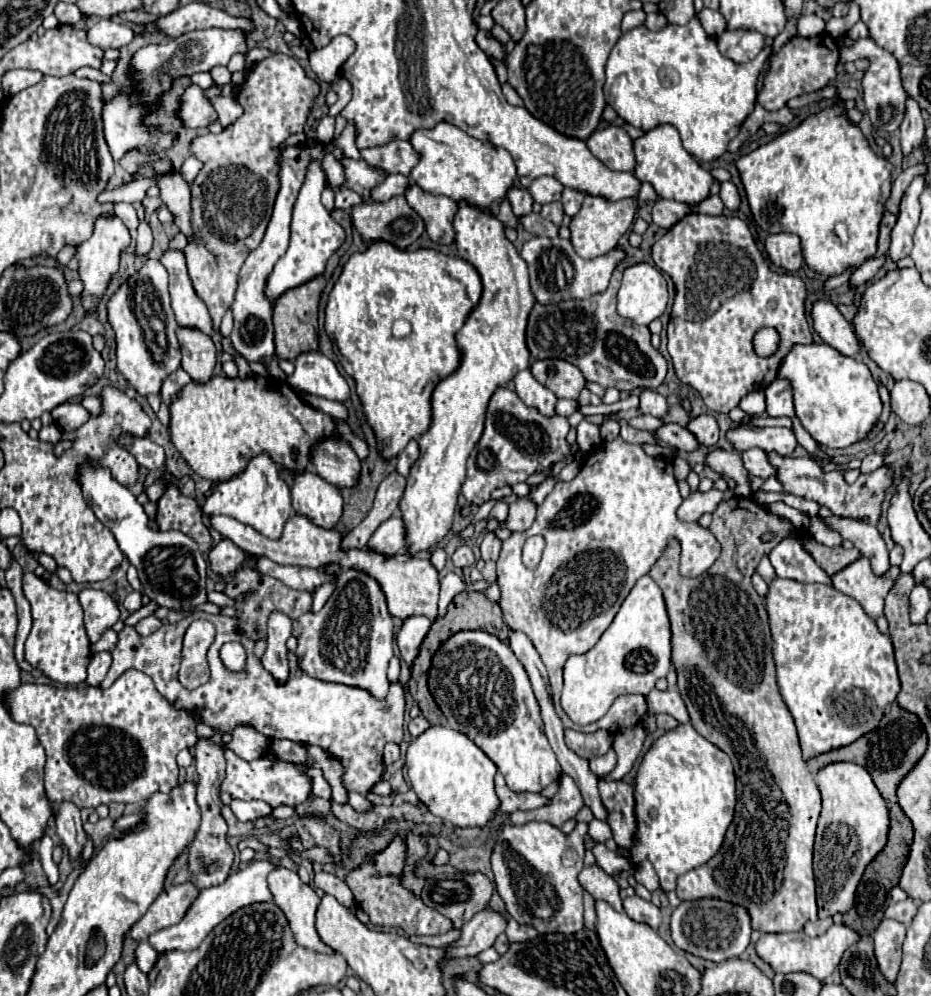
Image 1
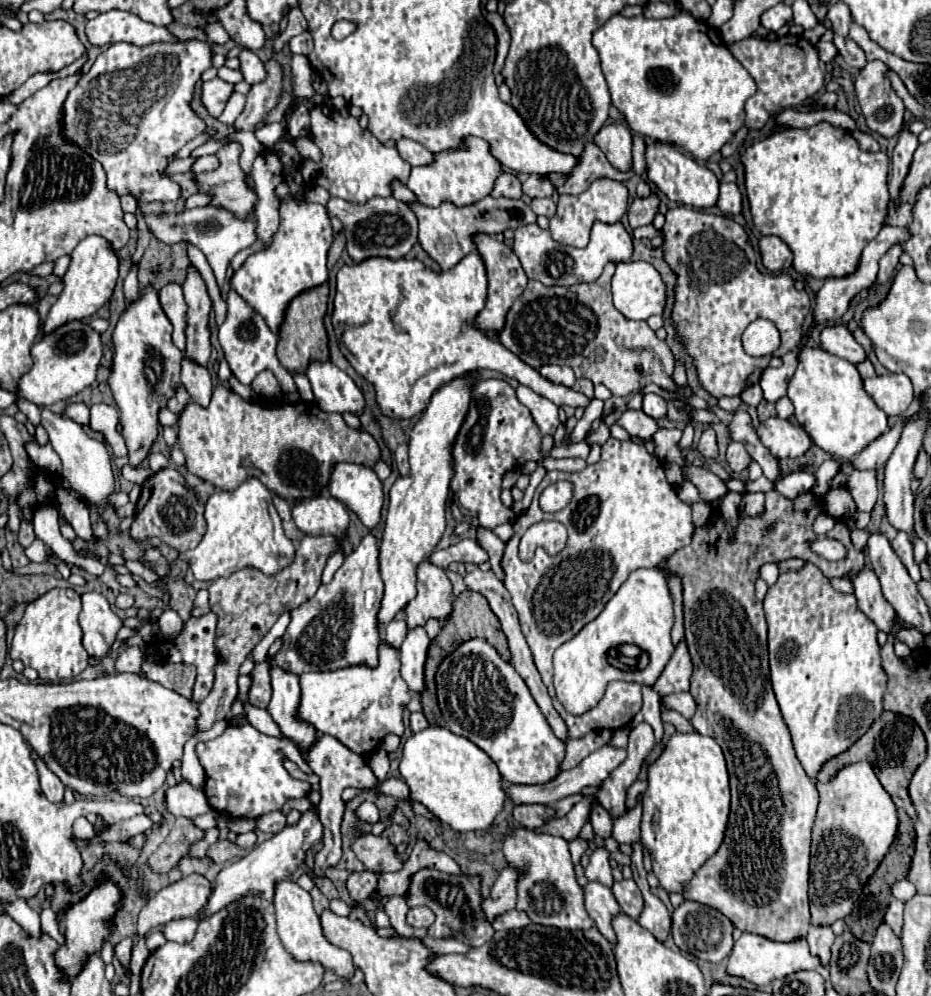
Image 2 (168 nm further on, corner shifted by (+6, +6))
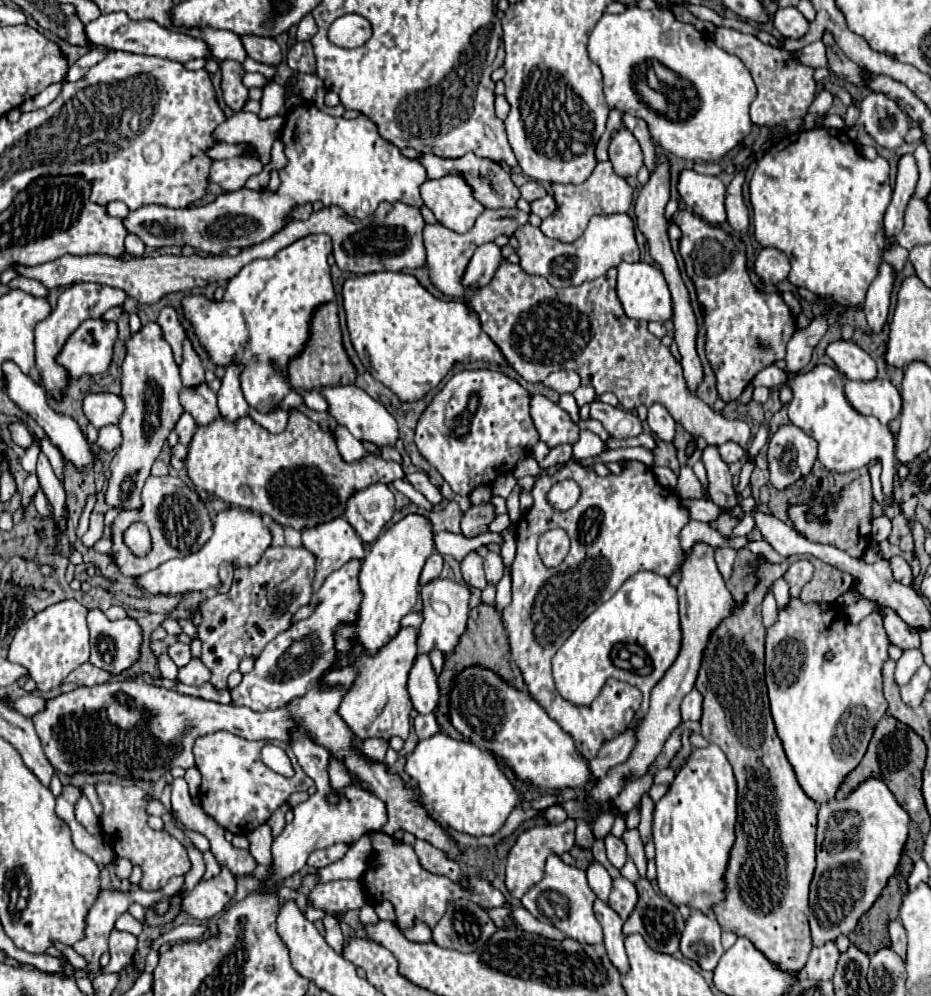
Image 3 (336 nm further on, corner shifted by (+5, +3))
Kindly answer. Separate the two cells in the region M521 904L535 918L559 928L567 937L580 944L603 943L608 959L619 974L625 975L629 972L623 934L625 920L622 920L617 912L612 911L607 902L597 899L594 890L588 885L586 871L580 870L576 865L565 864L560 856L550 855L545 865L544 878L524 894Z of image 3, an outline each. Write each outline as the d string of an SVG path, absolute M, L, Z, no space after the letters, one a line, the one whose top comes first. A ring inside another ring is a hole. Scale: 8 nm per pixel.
M550 855L545 865L544 878L524 894L521 904L535 918L559 928L567 937L580 944L596 945L603 943L603 928L593 909L596 899L594 890L588 885L586 871L576 865L565 864L560 856Z
M596 899L593 909L596 919L598 919L603 928L603 944L608 959L610 959L611 964L613 964L613 967L616 968L619 974L627 974L630 966L627 960L625 937L623 934L625 920L622 920L617 915L617 912L612 911L612 908L608 907L608 903L603 900Z

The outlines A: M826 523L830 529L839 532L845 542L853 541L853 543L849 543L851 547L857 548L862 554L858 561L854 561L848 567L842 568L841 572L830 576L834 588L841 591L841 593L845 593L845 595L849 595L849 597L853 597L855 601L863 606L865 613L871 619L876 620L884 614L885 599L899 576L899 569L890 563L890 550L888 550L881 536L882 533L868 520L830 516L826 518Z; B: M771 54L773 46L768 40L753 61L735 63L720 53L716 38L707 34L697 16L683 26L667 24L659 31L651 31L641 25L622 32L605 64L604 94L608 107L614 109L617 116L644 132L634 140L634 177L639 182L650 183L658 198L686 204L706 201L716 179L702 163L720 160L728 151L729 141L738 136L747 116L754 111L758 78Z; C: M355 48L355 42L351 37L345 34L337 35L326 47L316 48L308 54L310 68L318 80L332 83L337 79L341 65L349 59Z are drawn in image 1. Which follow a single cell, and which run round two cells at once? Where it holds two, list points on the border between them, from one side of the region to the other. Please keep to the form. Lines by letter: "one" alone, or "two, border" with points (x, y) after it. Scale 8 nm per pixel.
A: two, border (862, 556), (869, 561), (870, 567), (876, 575), (884, 575), (892, 566)
B: two, border (644, 132), (660, 124), (670, 124), (680, 136), (682, 146), (701, 163)
C: one

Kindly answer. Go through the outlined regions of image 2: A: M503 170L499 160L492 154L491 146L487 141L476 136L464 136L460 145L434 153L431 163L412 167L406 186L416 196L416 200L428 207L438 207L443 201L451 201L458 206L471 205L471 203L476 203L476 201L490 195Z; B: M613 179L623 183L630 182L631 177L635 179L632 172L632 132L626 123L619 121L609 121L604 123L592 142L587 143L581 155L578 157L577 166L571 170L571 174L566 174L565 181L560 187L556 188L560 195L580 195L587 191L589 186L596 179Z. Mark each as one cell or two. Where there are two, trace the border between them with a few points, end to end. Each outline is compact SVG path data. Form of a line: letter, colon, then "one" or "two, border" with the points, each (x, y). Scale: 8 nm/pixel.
A: one
B: two, border (592, 141), (616, 168), (623, 171), (631, 170)

